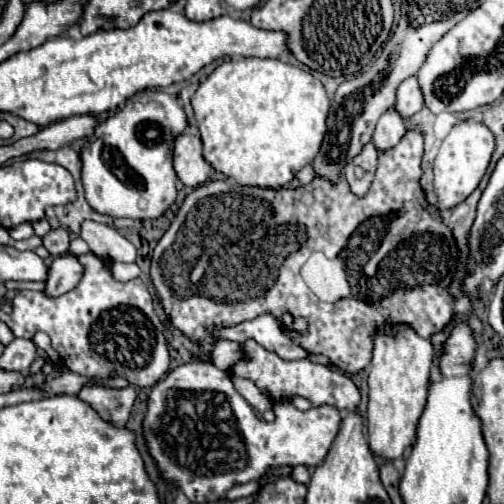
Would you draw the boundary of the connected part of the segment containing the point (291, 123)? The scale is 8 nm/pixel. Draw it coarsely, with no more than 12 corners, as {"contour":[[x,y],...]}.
{"contour":[[281,60],[223,62],[191,104],[203,158],[283,188],[317,156],[329,98]]}

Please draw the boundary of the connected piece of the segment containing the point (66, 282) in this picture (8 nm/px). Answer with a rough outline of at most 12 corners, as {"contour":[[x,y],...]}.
{"contour":[[77,256],[53,260],[45,280],[47,296],[61,296],[77,286],[83,266]]}

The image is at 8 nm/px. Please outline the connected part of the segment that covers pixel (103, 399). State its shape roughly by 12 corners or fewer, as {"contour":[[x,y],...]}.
{"contour":[[87,386],[77,396],[103,420],[123,426],[137,392]]}

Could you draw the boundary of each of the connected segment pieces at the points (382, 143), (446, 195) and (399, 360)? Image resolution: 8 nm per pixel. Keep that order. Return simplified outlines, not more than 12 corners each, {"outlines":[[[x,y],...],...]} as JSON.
{"outlines":[[[393,106],[379,118],[373,142],[385,152],[407,130]],[[459,122],[433,160],[439,208],[461,204],[495,150],[483,122]],[[381,324],[369,370],[369,446],[415,442],[435,348]]]}

